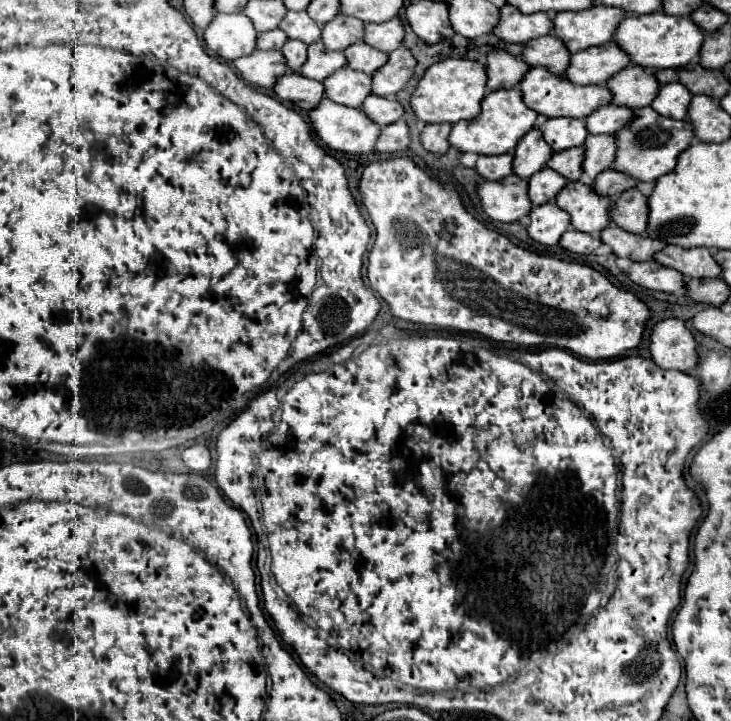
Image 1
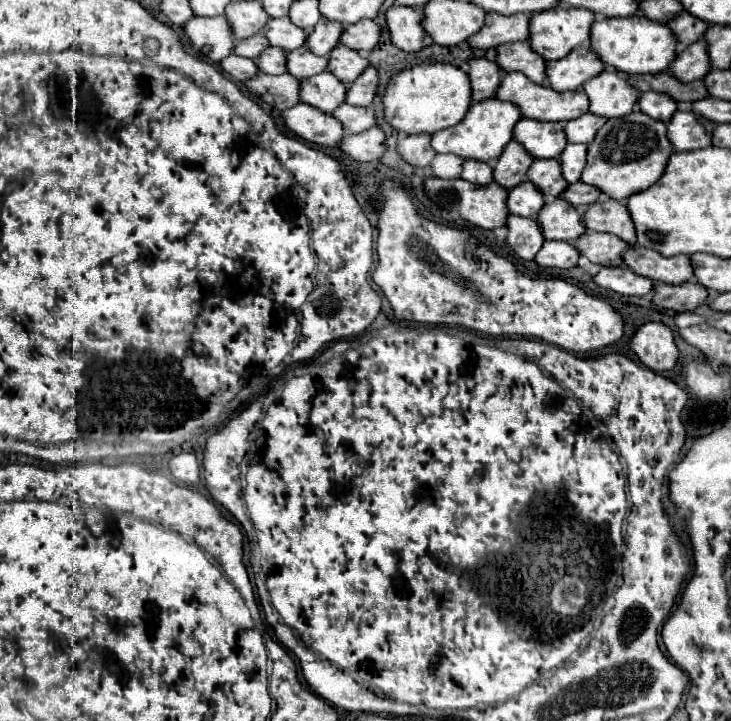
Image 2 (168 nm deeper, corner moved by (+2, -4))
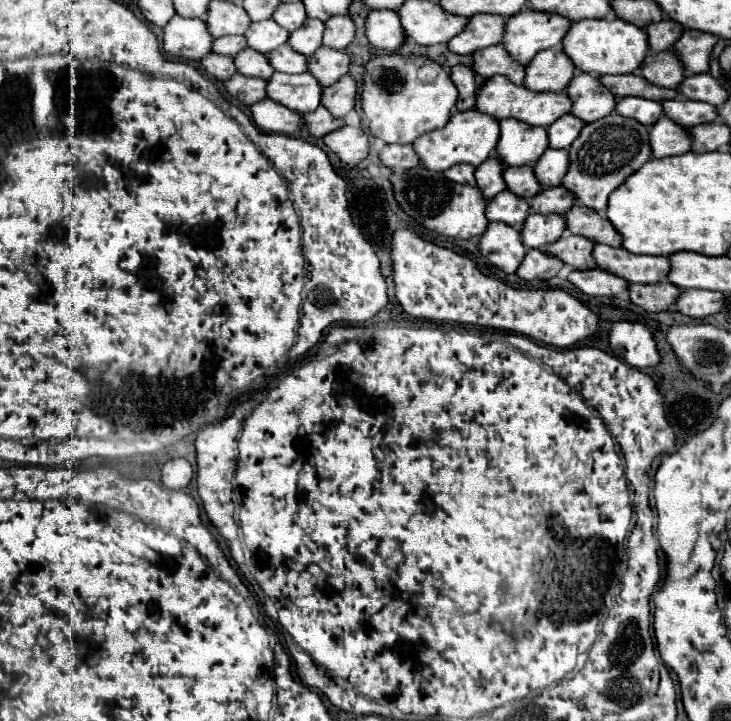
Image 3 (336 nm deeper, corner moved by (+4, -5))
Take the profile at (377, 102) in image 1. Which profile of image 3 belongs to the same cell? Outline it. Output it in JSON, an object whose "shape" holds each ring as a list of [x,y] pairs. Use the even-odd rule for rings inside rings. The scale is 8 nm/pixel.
{"shape":[[[318,107],[316,111],[310,111],[310,113],[300,113],[302,115],[302,121],[304,121],[304,131],[306,135],[310,137],[324,137],[326,133],[338,129],[344,125],[342,119],[336,119],[334,115],[330,115],[330,111],[326,111],[326,107]]]}

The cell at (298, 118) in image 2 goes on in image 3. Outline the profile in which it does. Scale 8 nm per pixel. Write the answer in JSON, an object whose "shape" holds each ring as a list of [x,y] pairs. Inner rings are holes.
{"shape":[[[268,97],[250,105],[250,113],[254,123],[262,131],[284,133],[284,135],[300,135],[302,131],[300,115],[276,101],[270,101]]]}

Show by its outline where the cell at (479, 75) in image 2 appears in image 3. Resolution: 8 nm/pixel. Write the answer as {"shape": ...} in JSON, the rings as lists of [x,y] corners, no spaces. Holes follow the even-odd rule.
{"shape":[[[456,65],[450,71],[450,79],[458,89],[458,111],[468,111],[474,107],[474,93],[476,93],[476,73],[466,65]]]}

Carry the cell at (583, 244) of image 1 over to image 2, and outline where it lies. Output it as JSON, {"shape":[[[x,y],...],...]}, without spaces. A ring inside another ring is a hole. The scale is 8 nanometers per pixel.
{"shape":[[[550,240],[550,242],[544,242],[542,250],[536,254],[534,260],[540,266],[548,266],[548,268],[572,268],[578,264],[578,258],[580,258],[580,252],[574,248],[574,244]]]}

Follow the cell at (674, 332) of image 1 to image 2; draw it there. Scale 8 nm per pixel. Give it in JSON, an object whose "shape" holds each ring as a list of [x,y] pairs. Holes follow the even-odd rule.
{"shape":[[[646,322],[630,340],[632,350],[638,354],[640,362],[654,370],[666,372],[672,370],[678,362],[678,348],[674,344],[672,330],[662,322]]]}

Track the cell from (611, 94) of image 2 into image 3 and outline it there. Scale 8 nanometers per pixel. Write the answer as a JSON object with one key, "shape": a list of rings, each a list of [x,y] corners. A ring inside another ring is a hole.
{"shape":[[[576,73],[566,87],[566,95],[572,101],[572,115],[584,123],[592,123],[610,115],[616,107],[614,95],[602,89],[598,79],[588,73]]]}

